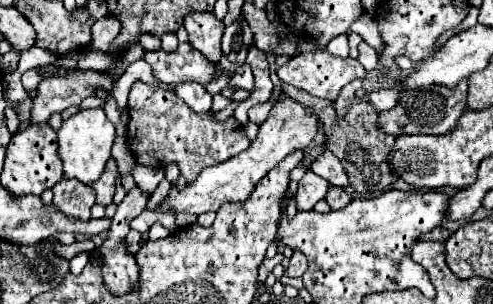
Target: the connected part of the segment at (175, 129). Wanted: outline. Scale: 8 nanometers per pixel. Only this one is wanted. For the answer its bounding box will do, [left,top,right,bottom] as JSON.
[126,82,250,182]

